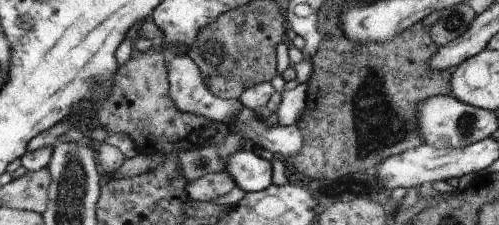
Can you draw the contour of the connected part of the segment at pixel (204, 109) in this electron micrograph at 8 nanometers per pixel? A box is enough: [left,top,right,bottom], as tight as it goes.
[165,52,240,122]

